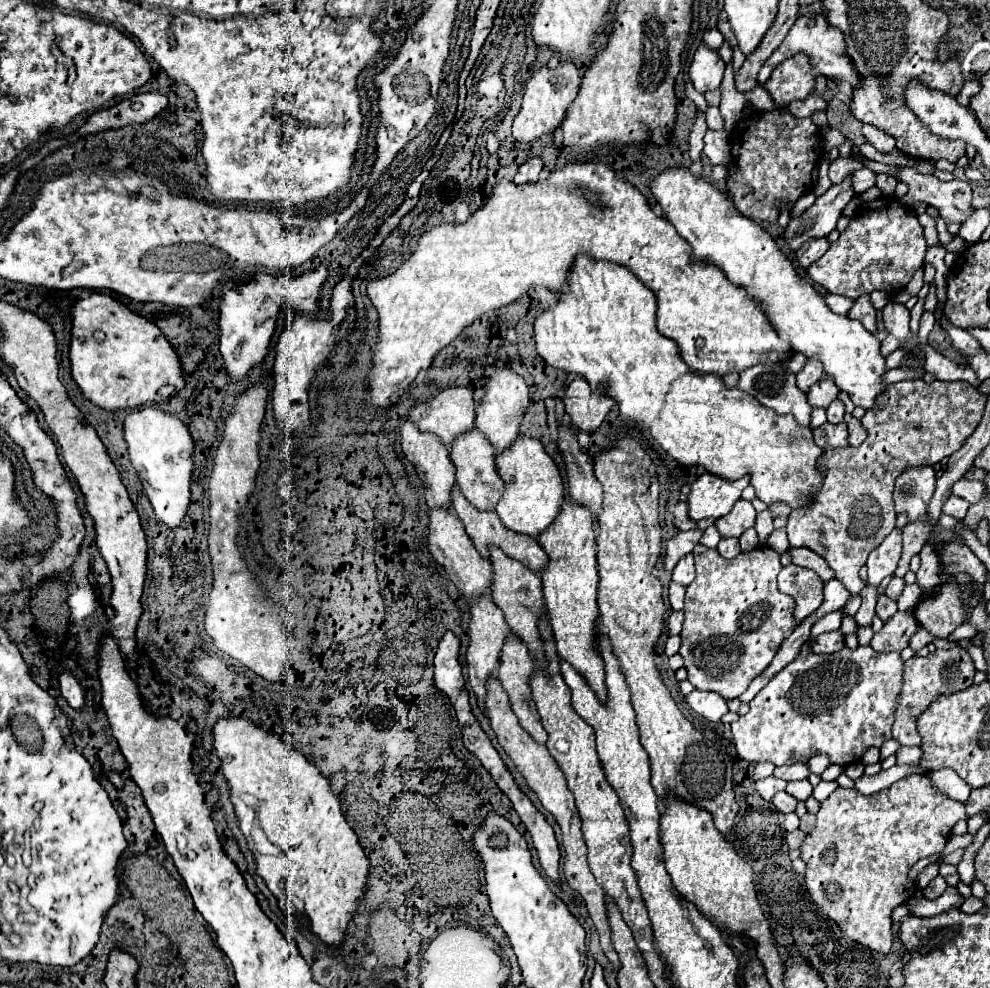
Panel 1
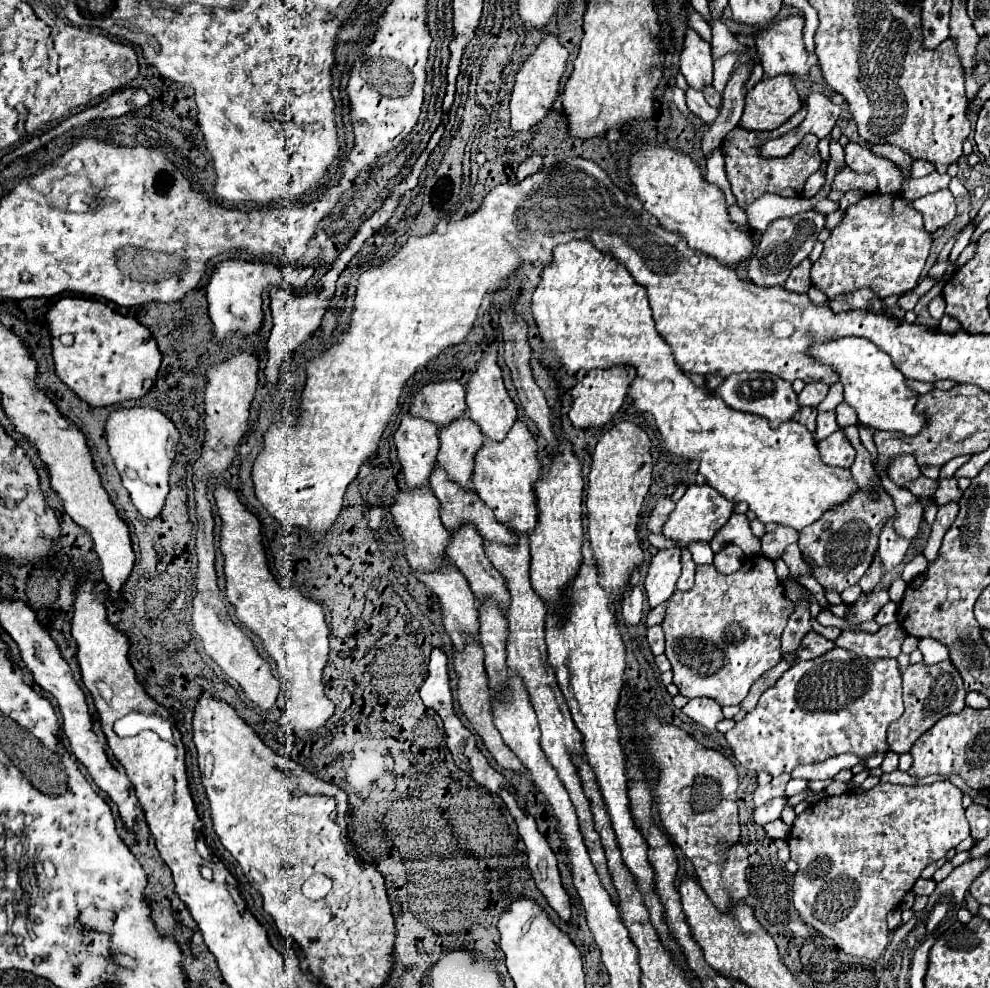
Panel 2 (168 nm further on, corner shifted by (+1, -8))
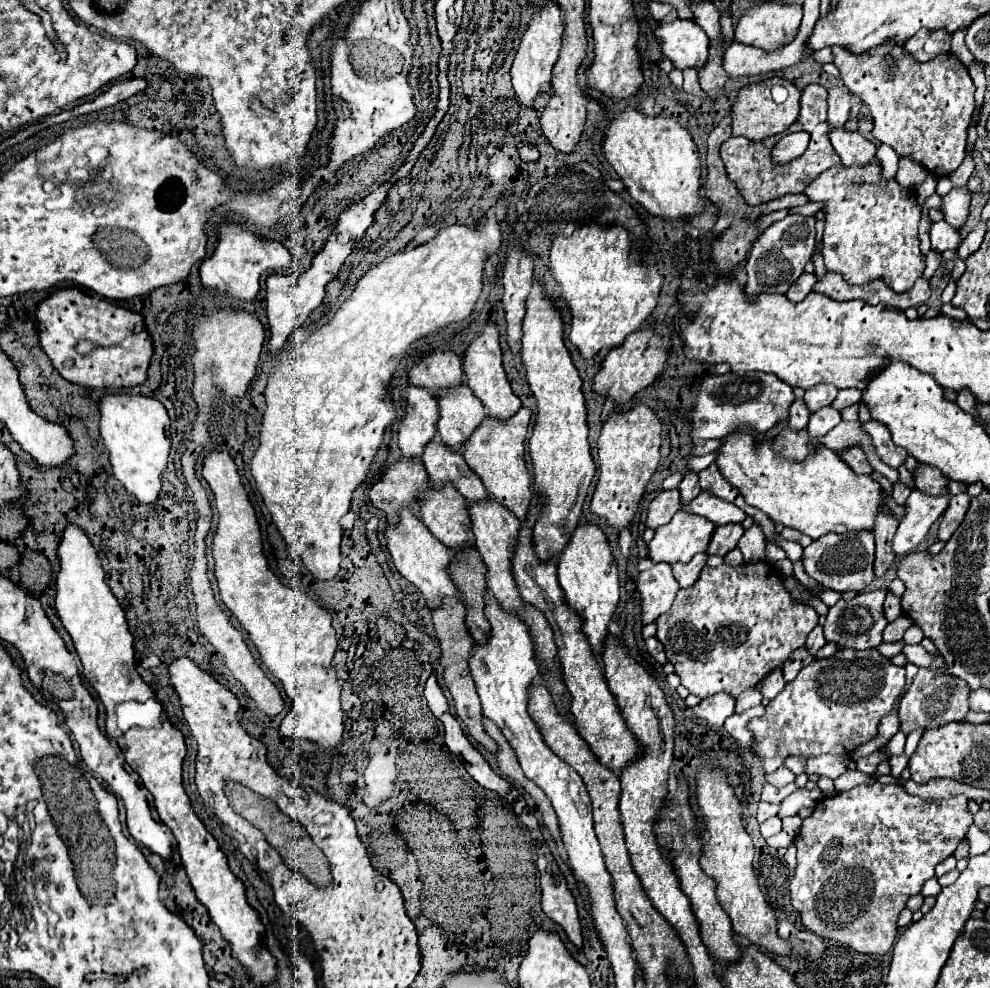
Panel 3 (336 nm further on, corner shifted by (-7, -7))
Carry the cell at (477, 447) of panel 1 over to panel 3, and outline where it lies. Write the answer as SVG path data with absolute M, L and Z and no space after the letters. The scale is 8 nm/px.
M461 383L457 391L441 391L437 403L437 431L441 441L451 449L463 449L463 441L477 429L477 423L487 417L481 401L465 383Z

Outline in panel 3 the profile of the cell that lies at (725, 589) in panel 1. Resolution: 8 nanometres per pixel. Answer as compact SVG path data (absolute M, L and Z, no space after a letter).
M761 561L761 563L741 563L741 565L737 565L737 567L729 567L729 565L725 565L725 563L723 563L721 567L709 567L709 565L705 565L703 571L701 571L701 577L695 581L695 585L693 585L693 587L687 587L687 589L679 589L677 599L675 599L675 603L671 605L669 613L661 615L661 617L655 621L655 623L657 623L657 635L655 635L655 637L663 643L665 653L667 653L667 659L675 665L675 673L681 677L681 685L687 687L693 695L705 699L705 697L711 697L711 695L715 695L715 693L725 691L725 693L731 693L731 695L737 697L737 695L743 693L745 689L755 687L755 685L757 685L765 675L769 675L775 667L781 667L781 665L785 663L785 659L789 657L791 651L795 651L797 647L803 647L803 645L805 645L805 639L807 639L807 635L809 635L809 631L817 625L817 619L819 619L819 615L817 615L817 611L815 611L813 607L791 603L791 595L789 595L789 593L785 591L785 587L783 587L781 573L777 571L777 567L773 567L773 565L765 563L765 561Z

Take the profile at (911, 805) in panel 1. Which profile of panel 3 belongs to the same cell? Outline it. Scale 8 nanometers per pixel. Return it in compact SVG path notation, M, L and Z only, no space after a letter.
M871 783L871 785L857 785L849 791L837 793L837 797L825 797L815 805L815 811L811 817L807 817L801 825L799 835L795 837L795 845L797 845L797 869L795 869L795 877L791 881L791 905L799 911L801 915L801 923L805 925L805 929L813 931L815 935L823 937L823 939L833 939L839 941L843 945L853 947L859 953L887 953L897 937L897 919L899 913L905 909L905 903L911 895L921 893L923 883L927 879L931 879L935 875L935 867L937 863L941 863L943 859L947 859L949 855L955 853L959 841L963 841L967 827L973 823L973 815L967 811L967 797L957 795L951 799L943 799L943 801L925 801L921 797L913 797L909 793L905 793L905 789L901 785L889 783Z

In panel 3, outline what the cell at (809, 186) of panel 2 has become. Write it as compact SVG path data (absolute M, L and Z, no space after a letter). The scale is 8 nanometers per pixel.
M843 127L829 131L829 141L841 157L843 165L865 165L875 157L877 147L857 131L849 133Z

